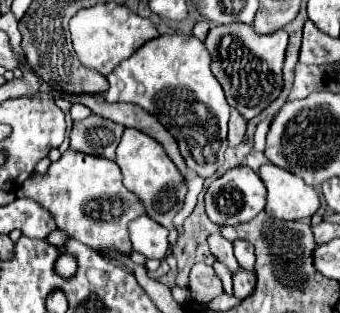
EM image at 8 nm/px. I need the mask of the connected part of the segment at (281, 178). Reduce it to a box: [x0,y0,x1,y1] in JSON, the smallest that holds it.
[259,163,319,221]

